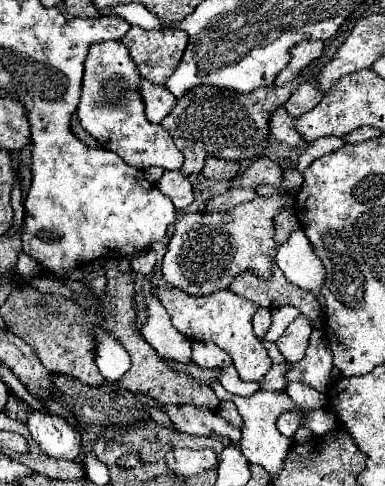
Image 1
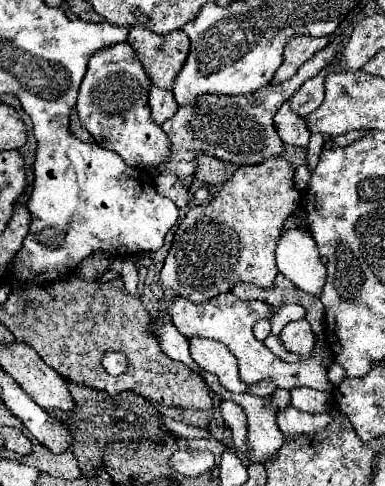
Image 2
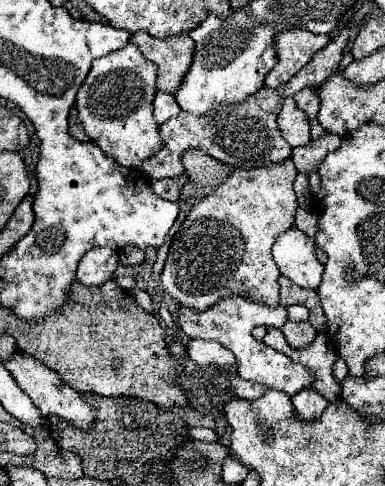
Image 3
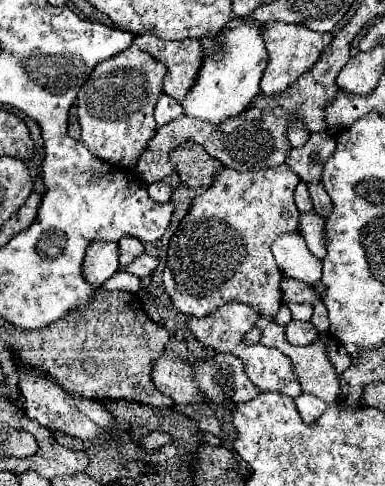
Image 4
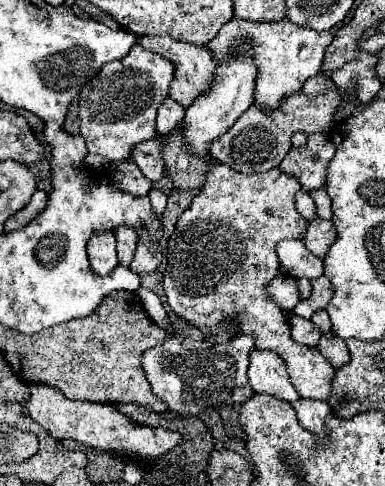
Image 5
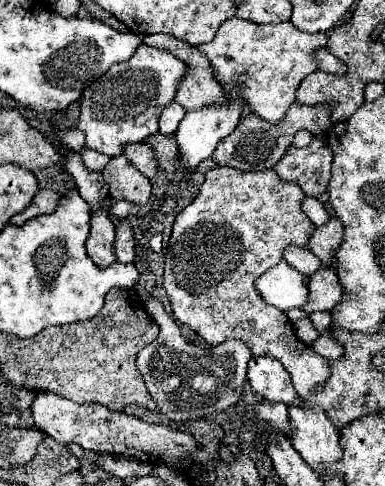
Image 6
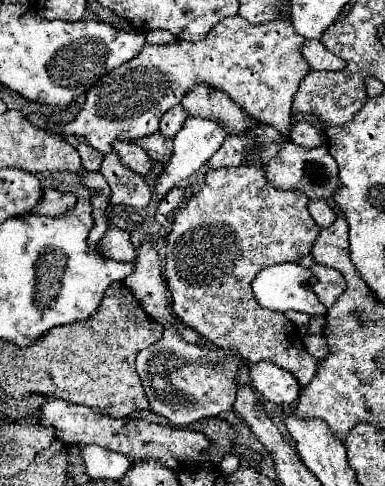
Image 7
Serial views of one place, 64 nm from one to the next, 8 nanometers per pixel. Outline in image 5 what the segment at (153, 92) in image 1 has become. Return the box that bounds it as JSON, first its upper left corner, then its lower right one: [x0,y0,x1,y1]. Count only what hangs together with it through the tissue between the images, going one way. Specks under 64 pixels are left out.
[156,98,184,134]

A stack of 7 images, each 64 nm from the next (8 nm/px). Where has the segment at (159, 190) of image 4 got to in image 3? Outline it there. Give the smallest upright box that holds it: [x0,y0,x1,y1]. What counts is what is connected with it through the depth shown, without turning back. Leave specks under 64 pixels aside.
[152,178,180,202]

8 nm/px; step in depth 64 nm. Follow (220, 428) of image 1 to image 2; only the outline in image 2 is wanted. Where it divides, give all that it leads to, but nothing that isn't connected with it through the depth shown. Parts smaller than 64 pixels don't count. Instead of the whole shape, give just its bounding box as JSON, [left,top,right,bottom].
[182,410,212,426]

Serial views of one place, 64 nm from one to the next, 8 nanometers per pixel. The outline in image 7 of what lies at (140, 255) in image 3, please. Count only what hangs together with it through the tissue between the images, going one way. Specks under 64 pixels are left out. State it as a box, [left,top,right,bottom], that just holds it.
[98,226,136,262]

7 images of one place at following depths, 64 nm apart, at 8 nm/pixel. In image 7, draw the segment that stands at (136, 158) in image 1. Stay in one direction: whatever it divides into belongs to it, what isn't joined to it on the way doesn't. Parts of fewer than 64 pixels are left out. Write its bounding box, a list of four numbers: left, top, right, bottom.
[60,16,310,154]

